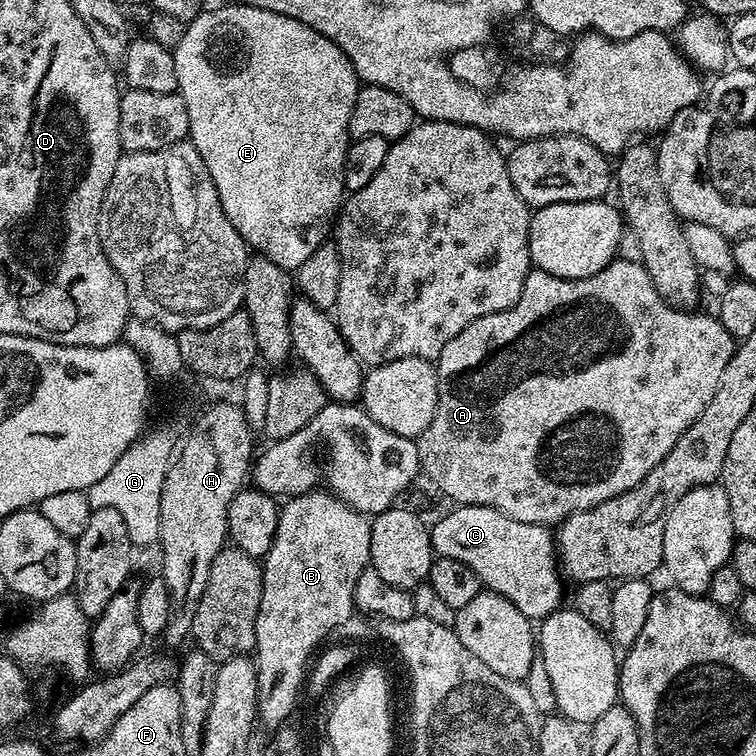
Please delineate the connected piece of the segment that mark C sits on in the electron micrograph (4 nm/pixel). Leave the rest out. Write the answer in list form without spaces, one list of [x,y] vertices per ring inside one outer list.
[[[461,504],[451,510],[453,512],[446,513],[430,528],[432,550],[436,556],[458,558],[458,562],[466,562],[466,566],[478,574],[481,585],[487,591],[496,592],[514,602],[514,606],[518,606],[518,610],[522,610],[522,614],[526,614],[533,622],[543,620],[561,607],[560,599],[564,596],[564,588],[560,585],[562,568],[558,563],[558,544],[551,527],[518,522],[518,518],[510,518],[498,510],[477,504]]]

